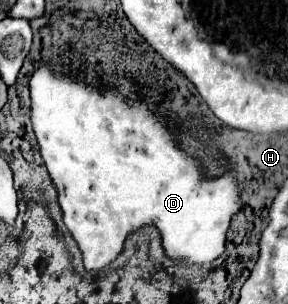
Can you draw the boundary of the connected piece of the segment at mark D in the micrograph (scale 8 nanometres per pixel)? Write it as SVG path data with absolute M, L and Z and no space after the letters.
M40 67L30 79L32 123L44 165L58 189L64 225L76 239L88 271L106 267L124 245L124 239L142 225L156 225L168 257L186 263L214 261L224 251L226 231L234 213L242 207L240 189L232 173L206 179L200 167L176 147L176 137L166 129L166 119L152 117L148 103L98 93L84 83Z

